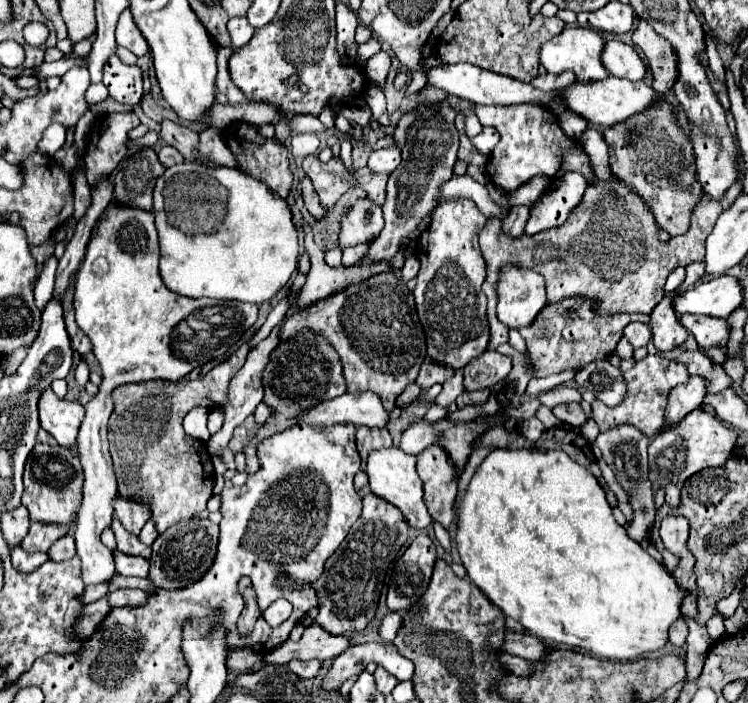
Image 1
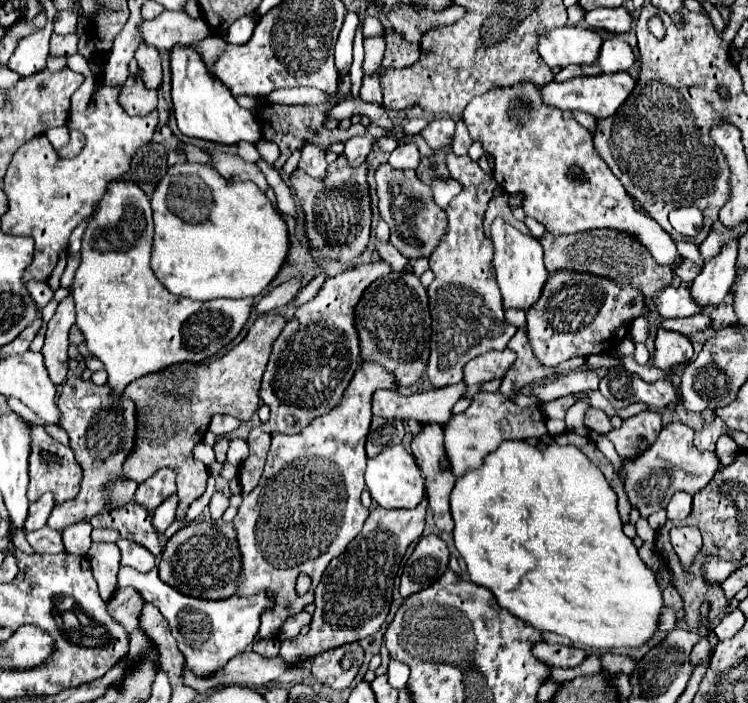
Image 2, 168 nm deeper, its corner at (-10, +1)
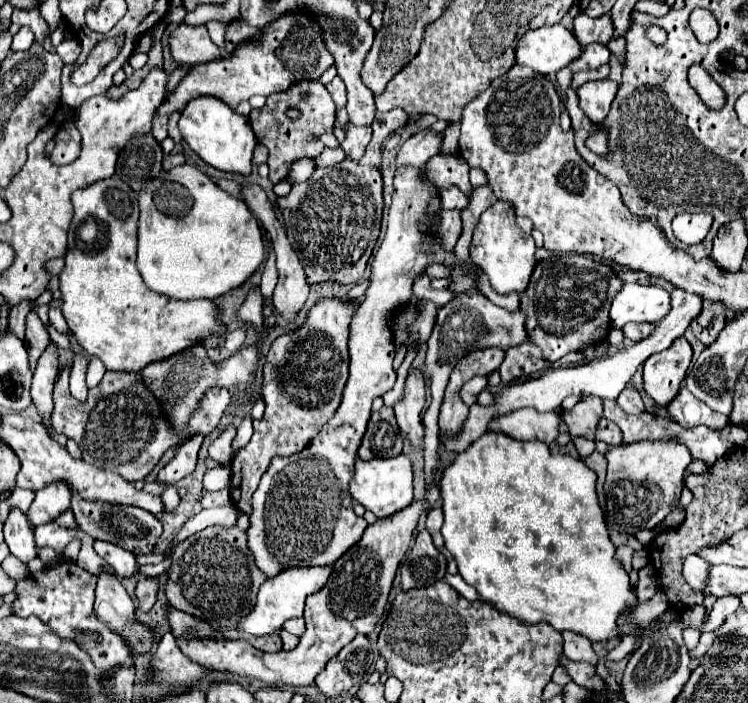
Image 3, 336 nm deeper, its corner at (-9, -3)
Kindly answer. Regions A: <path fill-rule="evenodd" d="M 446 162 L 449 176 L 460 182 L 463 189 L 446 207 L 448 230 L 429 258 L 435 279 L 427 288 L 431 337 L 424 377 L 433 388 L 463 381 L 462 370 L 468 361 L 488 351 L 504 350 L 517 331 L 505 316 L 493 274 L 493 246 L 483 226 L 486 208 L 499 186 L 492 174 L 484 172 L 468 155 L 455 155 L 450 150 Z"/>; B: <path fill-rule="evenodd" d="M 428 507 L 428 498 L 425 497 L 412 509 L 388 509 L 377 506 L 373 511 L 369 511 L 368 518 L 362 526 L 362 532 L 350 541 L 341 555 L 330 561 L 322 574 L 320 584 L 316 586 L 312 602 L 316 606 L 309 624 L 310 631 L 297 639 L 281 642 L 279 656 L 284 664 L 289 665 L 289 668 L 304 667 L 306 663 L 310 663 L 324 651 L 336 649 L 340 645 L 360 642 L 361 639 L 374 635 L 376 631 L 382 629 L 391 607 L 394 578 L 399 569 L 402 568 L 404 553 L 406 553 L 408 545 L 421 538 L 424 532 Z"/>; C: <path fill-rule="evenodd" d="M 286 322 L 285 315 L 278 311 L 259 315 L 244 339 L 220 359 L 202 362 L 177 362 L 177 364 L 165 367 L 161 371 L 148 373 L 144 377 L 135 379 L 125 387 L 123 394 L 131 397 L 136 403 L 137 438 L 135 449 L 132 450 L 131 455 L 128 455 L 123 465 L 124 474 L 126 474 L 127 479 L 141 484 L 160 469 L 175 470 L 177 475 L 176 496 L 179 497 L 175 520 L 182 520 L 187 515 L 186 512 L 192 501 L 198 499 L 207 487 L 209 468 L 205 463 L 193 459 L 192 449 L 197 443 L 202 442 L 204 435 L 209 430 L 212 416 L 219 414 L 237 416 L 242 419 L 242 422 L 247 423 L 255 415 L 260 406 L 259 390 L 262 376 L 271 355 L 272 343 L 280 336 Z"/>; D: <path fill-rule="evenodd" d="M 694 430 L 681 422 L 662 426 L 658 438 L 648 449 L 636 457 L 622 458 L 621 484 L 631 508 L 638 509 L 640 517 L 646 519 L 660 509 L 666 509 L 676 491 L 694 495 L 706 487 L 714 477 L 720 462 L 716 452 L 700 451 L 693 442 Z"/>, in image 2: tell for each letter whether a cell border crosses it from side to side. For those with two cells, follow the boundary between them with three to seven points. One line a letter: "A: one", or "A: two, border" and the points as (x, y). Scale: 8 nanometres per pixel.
A: one
B: one
C: one
D: one

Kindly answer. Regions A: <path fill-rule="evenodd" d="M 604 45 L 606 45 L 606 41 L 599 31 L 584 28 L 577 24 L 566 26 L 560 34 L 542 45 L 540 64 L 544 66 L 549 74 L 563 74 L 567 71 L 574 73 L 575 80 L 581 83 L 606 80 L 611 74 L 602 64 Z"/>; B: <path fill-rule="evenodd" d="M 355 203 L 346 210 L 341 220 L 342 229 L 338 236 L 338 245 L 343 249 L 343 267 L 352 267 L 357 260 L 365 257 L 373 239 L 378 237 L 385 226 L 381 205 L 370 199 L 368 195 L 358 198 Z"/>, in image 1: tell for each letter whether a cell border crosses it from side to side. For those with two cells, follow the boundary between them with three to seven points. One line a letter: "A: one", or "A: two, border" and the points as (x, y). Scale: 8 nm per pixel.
A: one
B: two, border (371, 241), (360, 242), (343, 249)

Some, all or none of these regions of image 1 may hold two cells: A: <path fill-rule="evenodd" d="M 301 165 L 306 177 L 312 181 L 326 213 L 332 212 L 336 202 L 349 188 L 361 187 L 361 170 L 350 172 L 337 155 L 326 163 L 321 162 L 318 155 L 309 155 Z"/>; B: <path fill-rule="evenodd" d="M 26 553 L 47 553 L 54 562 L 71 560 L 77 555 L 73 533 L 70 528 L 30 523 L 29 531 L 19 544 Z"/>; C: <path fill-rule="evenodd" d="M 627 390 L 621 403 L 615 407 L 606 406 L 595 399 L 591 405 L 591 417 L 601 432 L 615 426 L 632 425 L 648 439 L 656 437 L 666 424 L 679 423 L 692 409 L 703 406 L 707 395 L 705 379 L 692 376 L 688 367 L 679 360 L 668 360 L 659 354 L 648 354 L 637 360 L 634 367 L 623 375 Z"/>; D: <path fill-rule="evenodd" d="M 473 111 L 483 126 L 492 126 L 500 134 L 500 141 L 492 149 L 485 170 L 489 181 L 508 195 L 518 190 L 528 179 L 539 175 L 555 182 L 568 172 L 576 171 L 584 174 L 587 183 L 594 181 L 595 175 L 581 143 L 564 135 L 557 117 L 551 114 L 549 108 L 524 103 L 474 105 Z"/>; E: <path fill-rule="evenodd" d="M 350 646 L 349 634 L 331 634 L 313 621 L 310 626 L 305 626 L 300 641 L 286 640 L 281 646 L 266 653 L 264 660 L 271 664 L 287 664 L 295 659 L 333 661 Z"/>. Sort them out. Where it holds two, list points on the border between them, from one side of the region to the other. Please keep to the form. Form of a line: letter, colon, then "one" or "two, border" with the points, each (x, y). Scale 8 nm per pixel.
A: one
B: two, border (70, 532), (62, 535), (47, 550), (47, 553)
C: two, border (691, 375), (684, 383), (677, 385), (668, 394), (664, 408), (664, 420), (666, 423)
D: one
E: one

